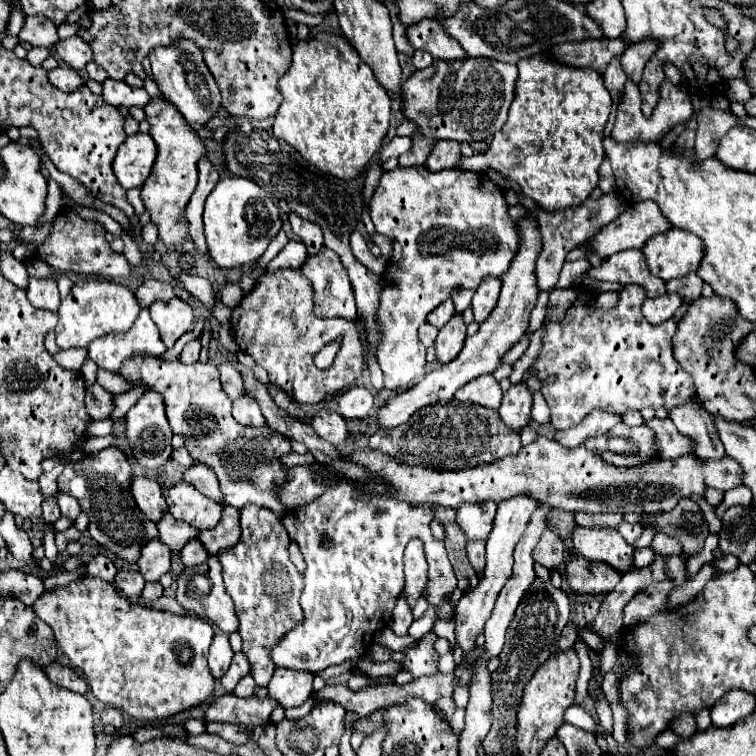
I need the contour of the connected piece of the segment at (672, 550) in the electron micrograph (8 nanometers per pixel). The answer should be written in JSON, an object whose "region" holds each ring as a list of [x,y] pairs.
{"region":[[[656,533],[656,537],[650,543],[650,549],[660,555],[682,555],[680,543],[674,537],[668,537],[664,533]]]}

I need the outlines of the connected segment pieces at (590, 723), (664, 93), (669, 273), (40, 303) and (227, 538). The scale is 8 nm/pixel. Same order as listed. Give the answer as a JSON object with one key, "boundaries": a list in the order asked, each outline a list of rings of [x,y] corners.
{"boundaries":[[[[576,705],[568,707],[564,717],[566,717],[566,719],[564,719],[566,723],[570,723],[570,725],[574,725],[574,727],[580,727],[580,729],[584,729],[584,731],[596,733],[596,727],[598,727],[596,719],[594,719],[590,713],[586,713],[582,707],[576,707]]],[[[628,79],[626,85],[624,85],[624,99],[618,105],[618,115],[616,115],[612,137],[616,137],[618,141],[634,141],[634,139],[660,141],[674,125],[686,123],[690,119],[692,103],[690,103],[690,95],[686,95],[686,91],[682,91],[676,85],[672,85],[670,79],[664,81],[658,91],[660,91],[660,99],[658,99],[658,103],[654,107],[654,115],[652,117],[644,117],[642,109],[640,109],[642,97],[640,97],[640,91],[638,91],[638,85],[632,79]]],[[[670,227],[666,233],[650,237],[644,243],[642,253],[646,255],[650,273],[664,281],[696,271],[700,257],[704,257],[700,239],[678,227]]],[[[30,277],[28,285],[28,301],[38,307],[38,309],[48,309],[48,311],[58,311],[60,305],[60,293],[56,287],[54,279],[36,279]]],[[[226,505],[216,529],[200,531],[198,539],[202,541],[204,549],[210,555],[216,555],[220,549],[228,549],[230,545],[236,545],[236,541],[240,539],[240,513],[238,513],[238,509]]]]}

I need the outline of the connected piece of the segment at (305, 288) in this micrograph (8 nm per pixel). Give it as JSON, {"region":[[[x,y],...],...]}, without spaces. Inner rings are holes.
{"region":[[[280,269],[262,275],[256,287],[234,307],[230,327],[238,347],[248,353],[256,365],[268,371],[268,379],[274,387],[282,389],[296,403],[320,403],[328,393],[352,387],[362,375],[364,347],[356,323],[342,317],[318,319],[314,315],[312,283],[300,269]],[[338,337],[342,341],[332,367],[326,371],[316,369],[312,361],[314,355]]]}

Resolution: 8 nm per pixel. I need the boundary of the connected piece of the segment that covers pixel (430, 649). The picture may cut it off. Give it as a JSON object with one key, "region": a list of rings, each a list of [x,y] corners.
{"region":[[[430,631],[416,645],[406,647],[404,649],[404,659],[400,663],[402,671],[412,673],[412,677],[422,677],[422,675],[436,673],[438,663],[436,663],[434,643],[436,643],[436,633]]]}

